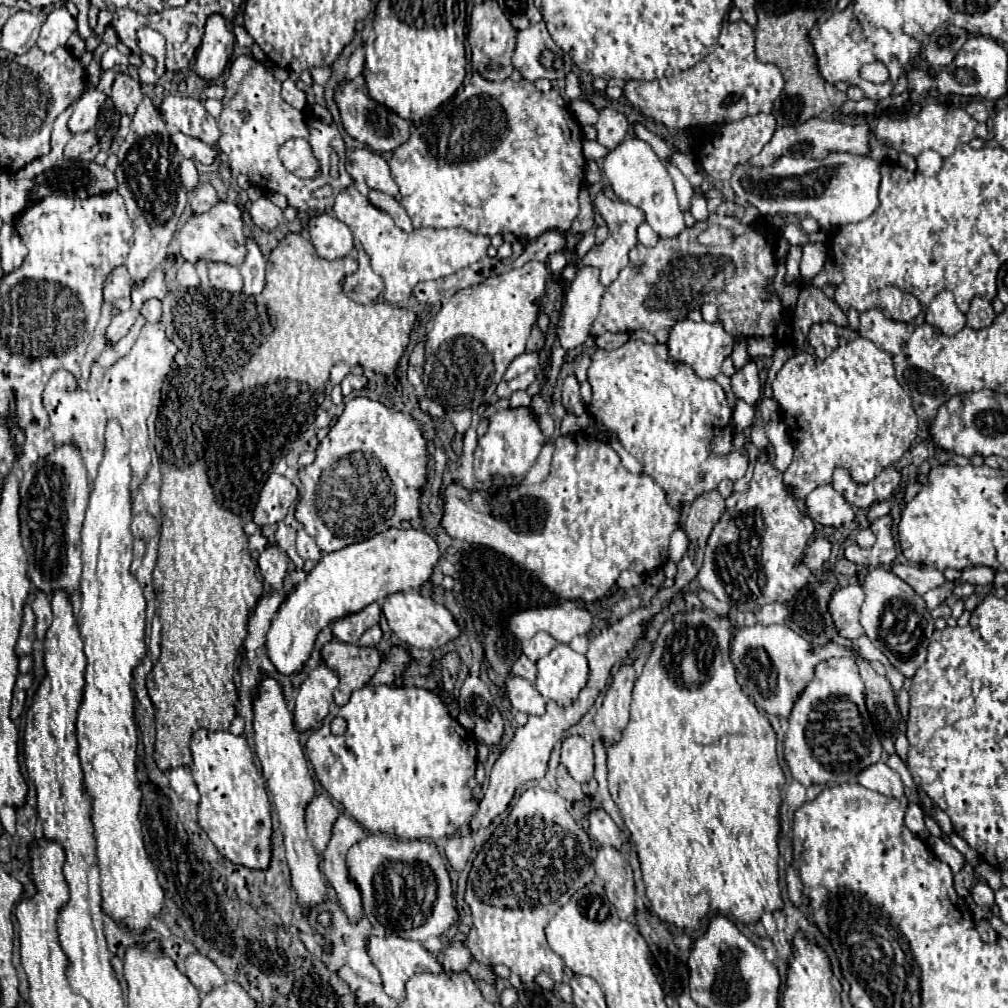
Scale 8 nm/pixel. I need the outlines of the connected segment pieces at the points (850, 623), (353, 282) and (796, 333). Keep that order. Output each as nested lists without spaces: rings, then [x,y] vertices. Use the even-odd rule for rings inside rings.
[[[847,585],[833,591],[829,601],[829,613],[835,623],[835,629],[845,639],[857,639],[863,635],[859,623],[859,609],[865,599],[861,585]]]
[[[359,249],[357,261],[359,261],[359,269],[341,279],[341,289],[355,303],[371,303],[383,293],[383,281],[369,267],[369,257],[363,249]]]
[[[805,287],[799,295],[799,301],[793,313],[793,337],[797,347],[801,349],[801,345],[807,341],[807,333],[813,323],[825,323],[825,321],[833,321],[835,325],[847,327],[845,313],[833,299],[829,299],[823,293],[823,289]]]

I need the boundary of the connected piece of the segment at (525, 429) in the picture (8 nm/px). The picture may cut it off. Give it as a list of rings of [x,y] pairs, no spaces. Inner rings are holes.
[[[527,407],[519,409],[503,409],[489,417],[489,429],[479,439],[475,451],[475,477],[477,481],[485,481],[491,475],[515,475],[525,477],[531,465],[535,463],[541,447],[545,445],[545,437]]]

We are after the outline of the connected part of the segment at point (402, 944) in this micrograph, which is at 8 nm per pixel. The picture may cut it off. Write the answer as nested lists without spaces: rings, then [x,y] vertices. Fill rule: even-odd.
[[[371,935],[369,941],[367,941],[367,953],[373,961],[373,965],[379,969],[381,973],[381,979],[383,979],[383,989],[389,997],[397,999],[397,1001],[403,1001],[405,999],[405,983],[407,979],[413,975],[413,973],[423,973],[423,971],[429,971],[429,973],[441,973],[441,965],[439,961],[419,943],[419,941],[411,941],[411,939],[401,939],[397,935],[383,935],[383,937],[377,937],[377,935]]]

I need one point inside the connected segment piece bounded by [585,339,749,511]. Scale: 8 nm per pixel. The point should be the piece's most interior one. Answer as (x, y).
(679, 426)

